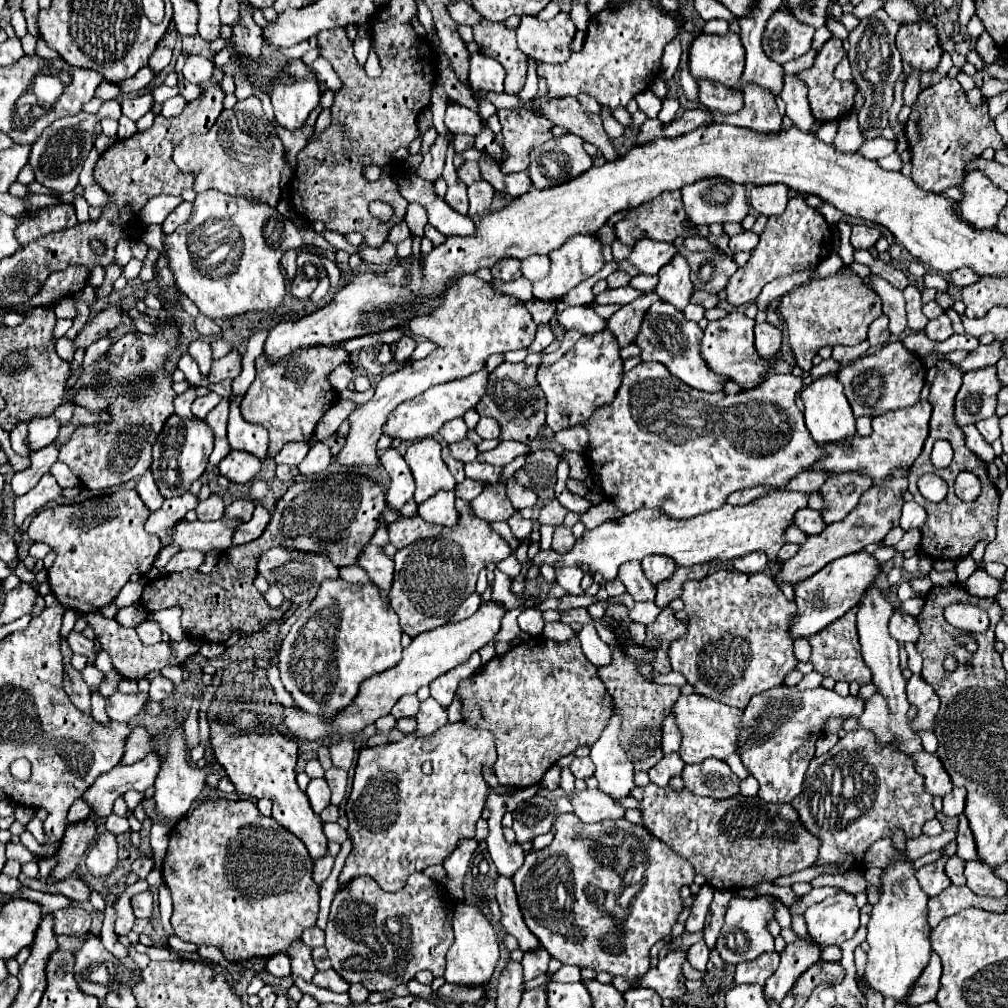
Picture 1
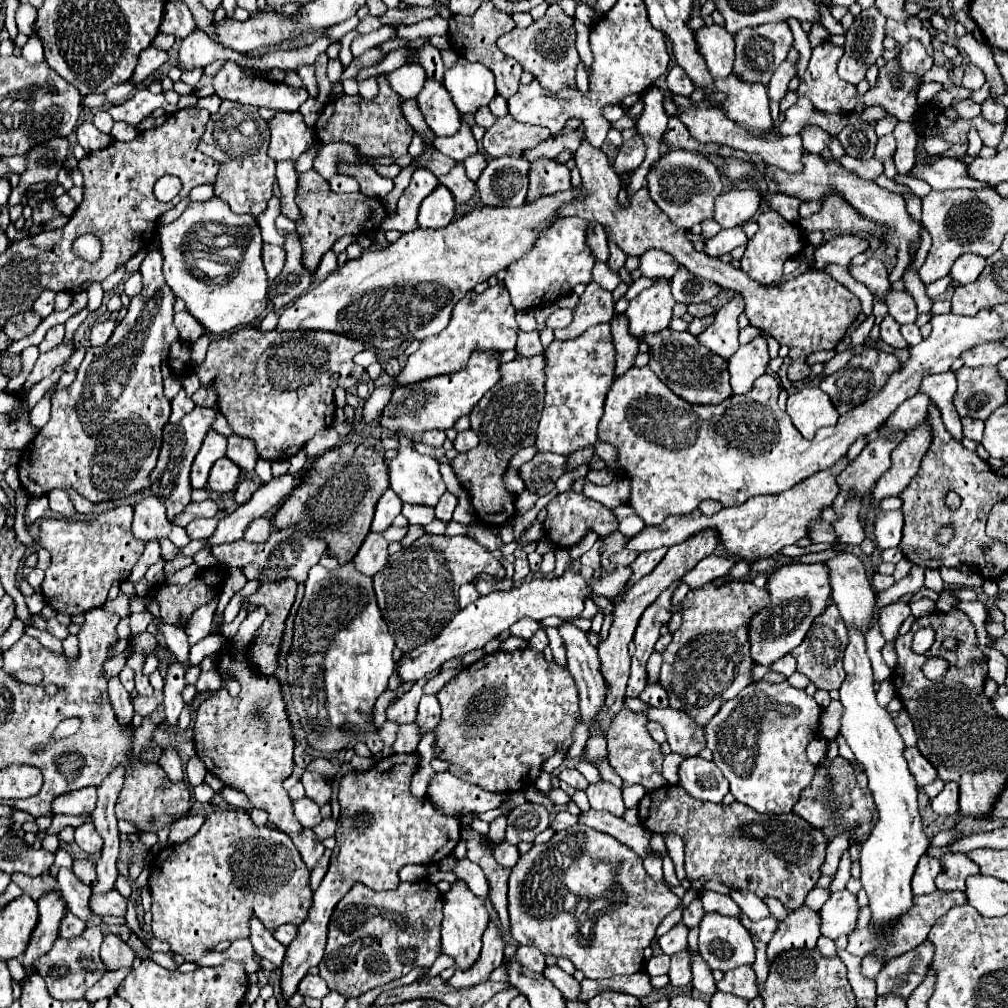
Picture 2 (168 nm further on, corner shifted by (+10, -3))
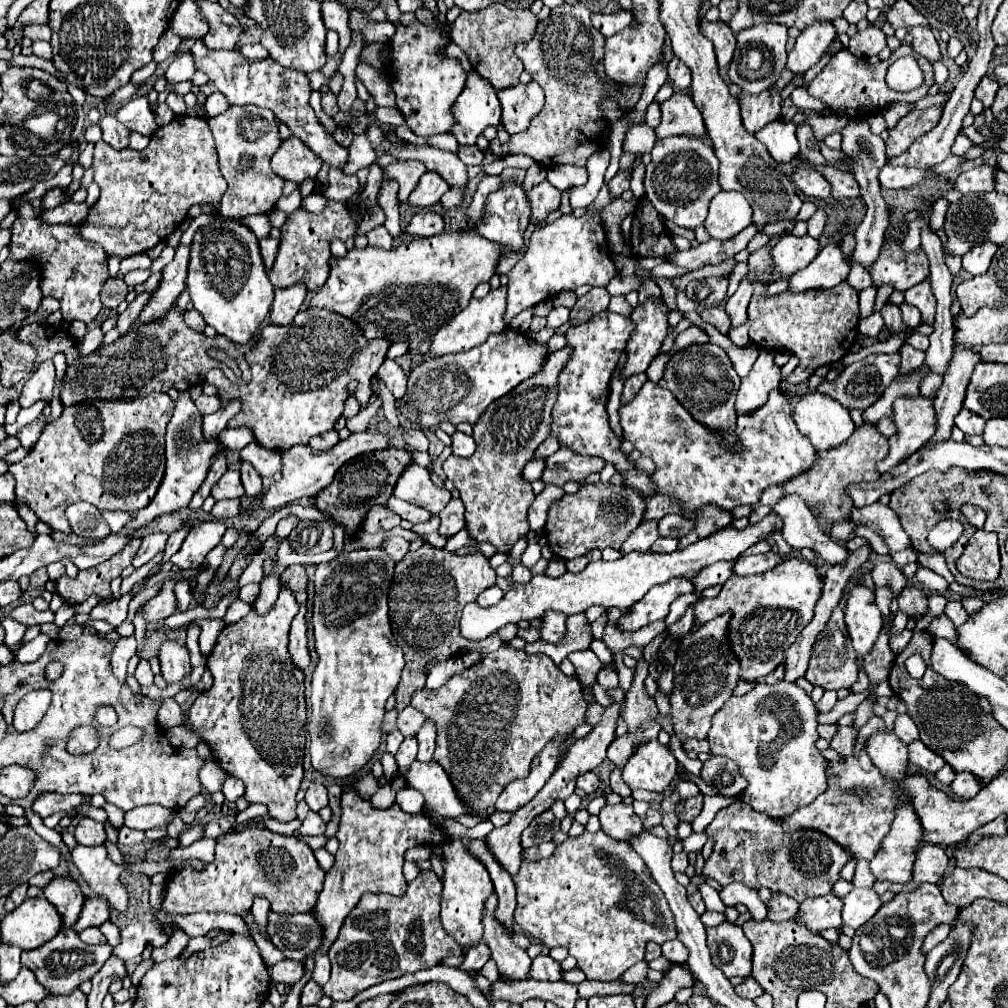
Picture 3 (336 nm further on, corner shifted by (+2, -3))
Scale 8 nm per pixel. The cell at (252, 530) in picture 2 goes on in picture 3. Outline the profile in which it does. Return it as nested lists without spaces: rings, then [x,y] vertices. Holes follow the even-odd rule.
[[[286,515],[280,523],[278,523],[278,527],[276,527],[276,535],[278,535],[278,539],[282,541],[286,535],[290,535],[290,531],[298,525],[298,517],[296,515]]]

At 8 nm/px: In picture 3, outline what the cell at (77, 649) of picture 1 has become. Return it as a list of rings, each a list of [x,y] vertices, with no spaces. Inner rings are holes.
[[[30,603],[26,605],[18,605],[16,609],[8,611],[6,613],[8,617],[14,617],[16,621],[24,623],[24,625],[36,625],[36,623],[52,623],[54,621],[54,613],[48,609],[48,611],[36,611]]]

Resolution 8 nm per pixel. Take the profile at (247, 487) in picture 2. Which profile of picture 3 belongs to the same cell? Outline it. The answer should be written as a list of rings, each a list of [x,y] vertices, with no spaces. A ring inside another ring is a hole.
[[[242,461],[240,473],[242,473],[242,485],[244,485],[244,489],[246,489],[246,495],[250,495],[250,497],[258,495],[260,489],[262,489],[262,479],[260,479],[260,475],[256,473],[256,469],[254,469],[248,461]]]

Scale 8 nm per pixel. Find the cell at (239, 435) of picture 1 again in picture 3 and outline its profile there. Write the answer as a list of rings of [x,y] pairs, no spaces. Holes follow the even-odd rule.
[[[250,443],[248,447],[244,447],[240,451],[240,459],[242,461],[250,461],[254,465],[254,469],[262,475],[262,477],[272,477],[274,473],[280,471],[282,461],[280,461],[280,453],[272,451],[272,449],[264,449],[258,443]]]

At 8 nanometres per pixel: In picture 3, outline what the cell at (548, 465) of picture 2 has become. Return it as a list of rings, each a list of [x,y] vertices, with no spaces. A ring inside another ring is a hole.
[[[558,449],[546,459],[546,471],[542,475],[544,483],[564,485],[566,481],[584,481],[590,473],[600,473],[606,461],[600,457],[588,457],[574,453],[572,449]]]

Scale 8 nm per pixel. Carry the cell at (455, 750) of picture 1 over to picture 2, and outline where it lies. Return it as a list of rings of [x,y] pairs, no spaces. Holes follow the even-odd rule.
[[[392,753],[378,763],[374,763],[368,771],[350,771],[340,779],[340,791],[338,791],[338,801],[340,801],[340,819],[338,819],[338,829],[336,829],[336,847],[330,859],[330,869],[326,877],[322,879],[320,887],[314,891],[314,903],[310,907],[310,913],[306,921],[298,927],[296,941],[290,943],[286,961],[282,967],[282,991],[284,997],[288,999],[302,977],[308,973],[310,967],[318,965],[324,953],[326,945],[326,927],[332,915],[332,909],[336,903],[348,893],[348,889],[354,883],[364,883],[366,887],[374,891],[386,891],[386,889],[396,889],[400,883],[400,869],[404,865],[432,865],[434,861],[442,861],[448,857],[454,847],[460,841],[460,831],[462,831],[462,817],[460,815],[444,815],[440,813],[428,797],[414,797],[410,793],[410,781],[414,773],[418,771],[418,755],[416,753]]]

